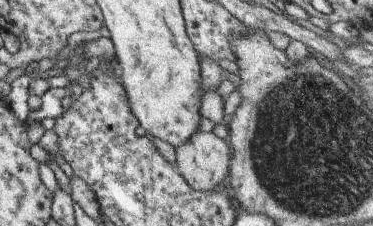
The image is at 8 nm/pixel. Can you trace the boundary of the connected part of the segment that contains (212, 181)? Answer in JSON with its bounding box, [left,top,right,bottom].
[175,131,231,192]

